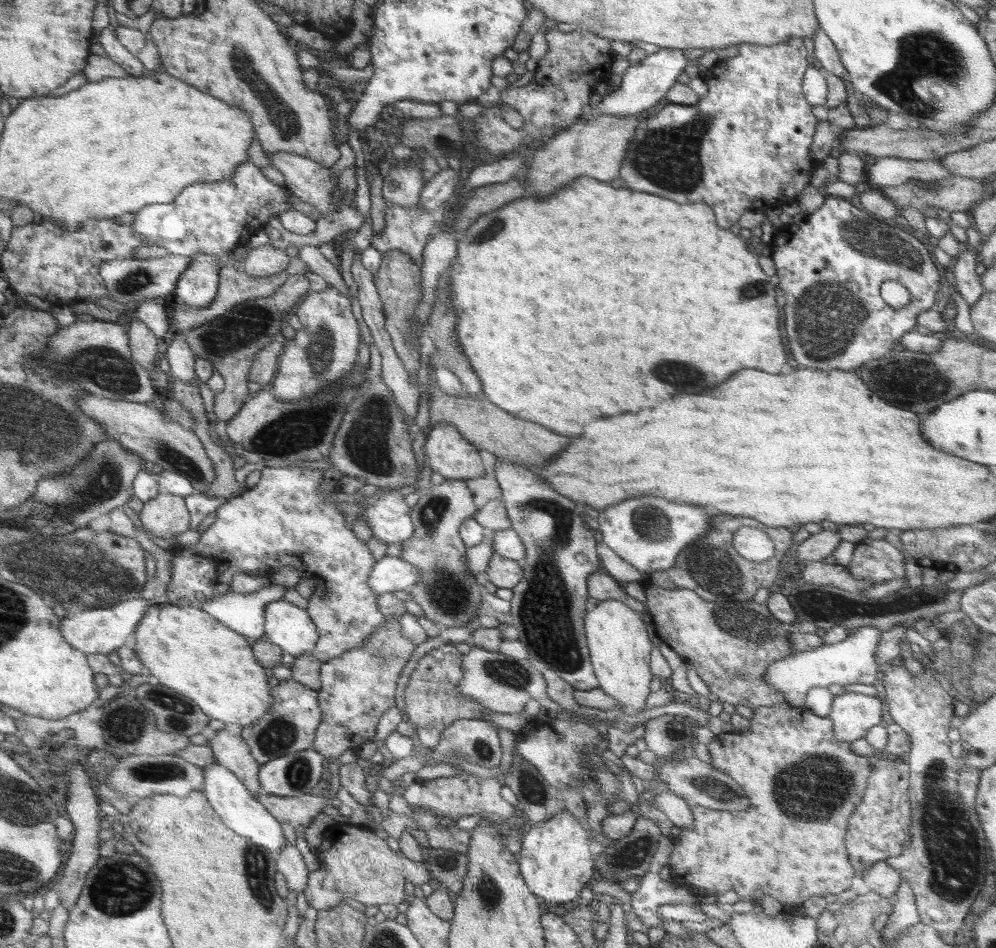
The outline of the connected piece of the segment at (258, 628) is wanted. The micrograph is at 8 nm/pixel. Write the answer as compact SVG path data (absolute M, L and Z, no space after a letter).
M270 583L250 594L229 590L226 595L204 601L198 608L210 613L216 621L228 625L251 641L265 636L264 613L268 603L283 599L285 587Z

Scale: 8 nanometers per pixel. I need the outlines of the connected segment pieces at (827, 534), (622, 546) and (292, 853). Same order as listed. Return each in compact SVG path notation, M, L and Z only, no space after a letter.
M822 529L820 532L810 535L809 538L798 543L796 554L798 562L823 561L833 554L834 549L841 541L839 532Z
M642 496L613 504L598 513L596 519L603 543L648 576L654 571L669 570L680 550L713 531L714 516L704 514L704 510L708 508L674 504L660 496Z
M294 841L291 844L286 844L279 851L278 856L278 872L285 876L289 890L294 891L296 894L304 892L308 882L309 871Z

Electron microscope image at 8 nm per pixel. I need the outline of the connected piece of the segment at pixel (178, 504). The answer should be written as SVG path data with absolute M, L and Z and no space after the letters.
M162 493L143 504L140 520L150 534L162 538L180 536L189 530L190 516L184 498L172 493Z

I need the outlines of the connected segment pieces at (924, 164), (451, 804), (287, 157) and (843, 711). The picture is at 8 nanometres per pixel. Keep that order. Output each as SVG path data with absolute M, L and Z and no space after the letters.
M886 157L877 159L873 165L868 166L866 174L870 178L870 182L881 188L883 186L898 186L909 181L924 181L929 183L930 181L939 181L941 178L946 178L951 174L951 170L942 166L937 160L910 160L902 159L898 157Z
M461 773L447 778L435 778L427 781L416 781L402 791L404 800L416 810L430 811L439 818L447 817L453 822L463 816L489 814L499 816L503 822L514 817L514 808L510 802L500 798L500 784L493 776L481 778L473 774Z
M267 153L270 164L282 172L285 186L292 190L297 198L309 202L322 213L337 211L341 202L332 201L332 191L338 176L330 179L330 170L316 162L310 162L305 156L292 153Z
M844 692L835 696L830 714L838 740L849 743L864 738L869 728L880 725L882 705L876 696Z

